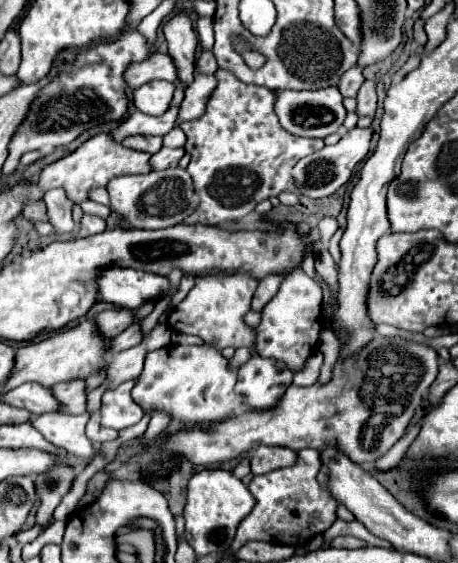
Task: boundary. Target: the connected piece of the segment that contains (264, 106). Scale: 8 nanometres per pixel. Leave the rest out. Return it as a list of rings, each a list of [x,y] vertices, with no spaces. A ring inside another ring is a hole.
[[[217,69],[215,77],[217,87],[211,93],[205,115],[181,125],[187,135],[187,153],[191,155],[187,173],[193,177],[193,189],[199,203],[195,213],[185,219],[187,225],[223,225],[223,221],[241,219],[255,209],[255,203],[275,197],[281,191],[299,193],[291,177],[293,165],[301,157],[325,147],[323,139],[295,137],[279,125],[273,111],[273,91],[245,85],[225,69]],[[233,169],[251,173],[225,173]]]

